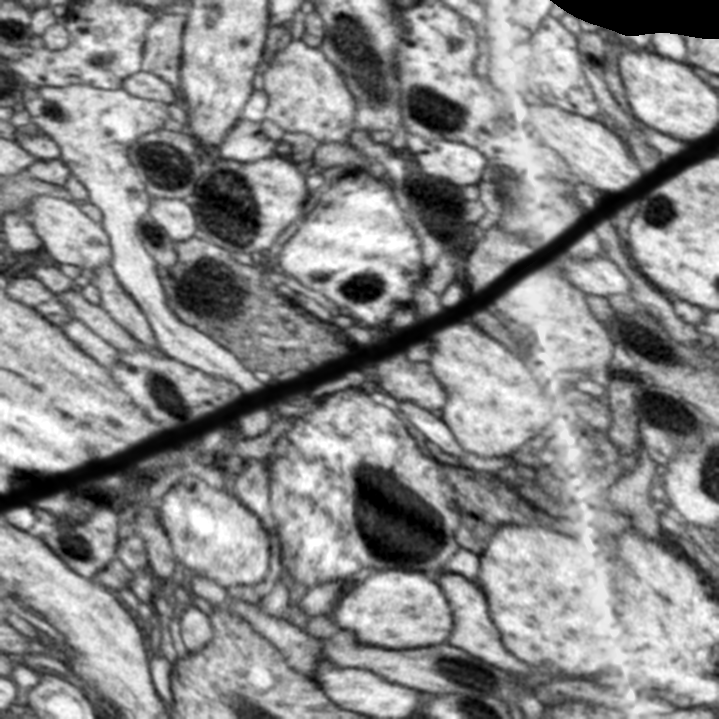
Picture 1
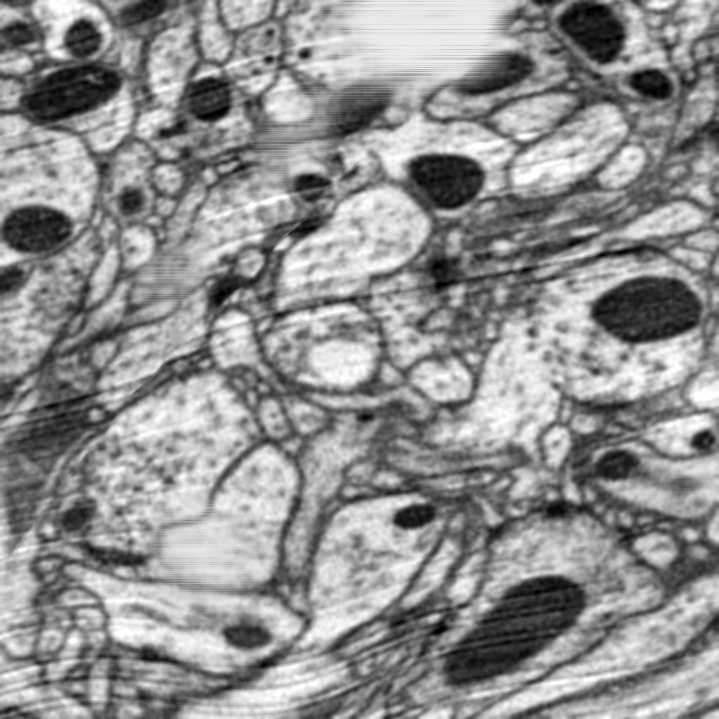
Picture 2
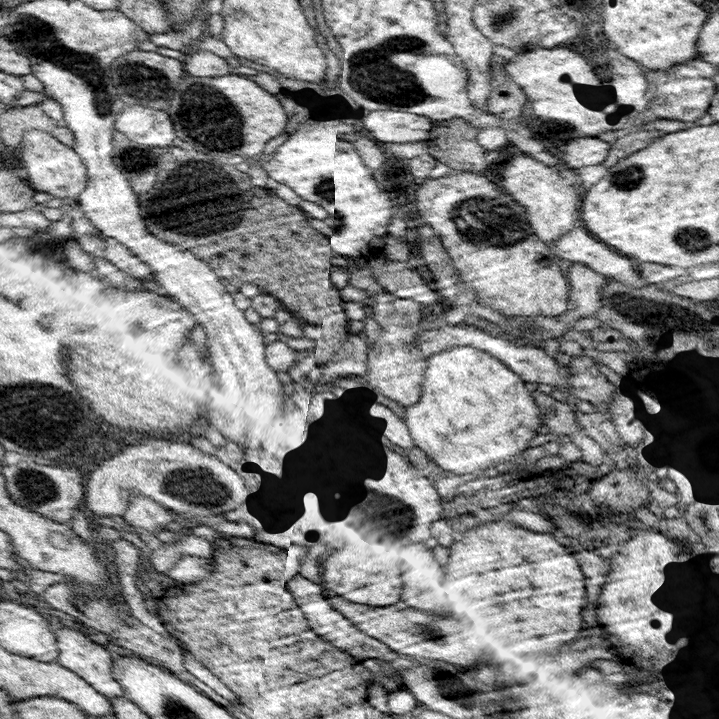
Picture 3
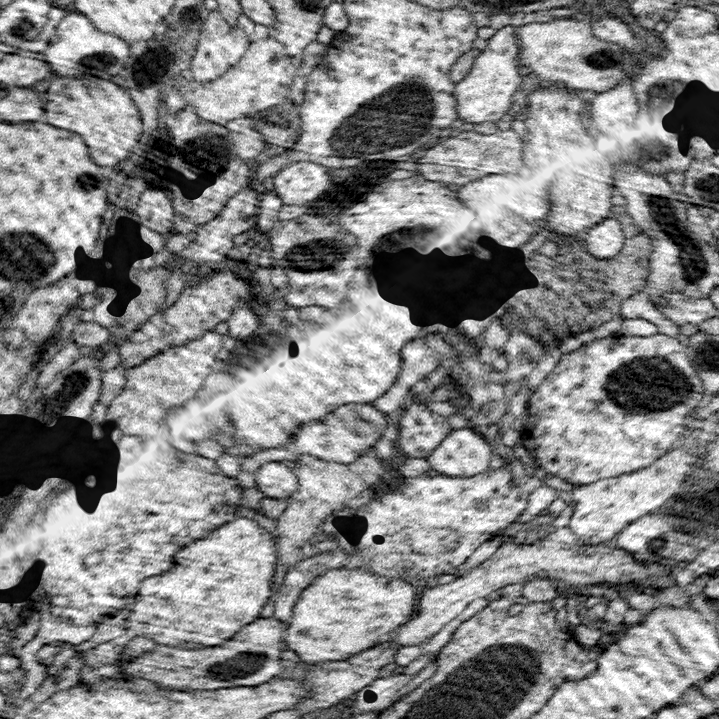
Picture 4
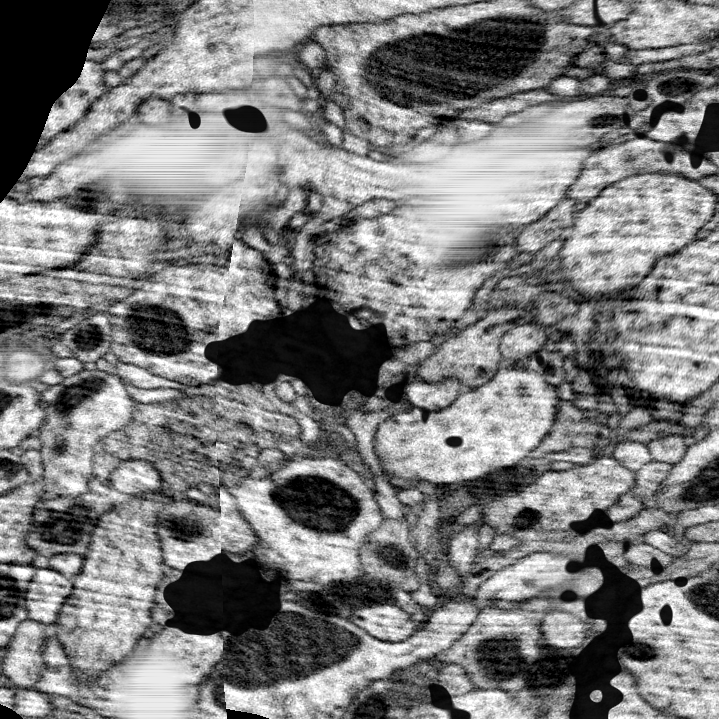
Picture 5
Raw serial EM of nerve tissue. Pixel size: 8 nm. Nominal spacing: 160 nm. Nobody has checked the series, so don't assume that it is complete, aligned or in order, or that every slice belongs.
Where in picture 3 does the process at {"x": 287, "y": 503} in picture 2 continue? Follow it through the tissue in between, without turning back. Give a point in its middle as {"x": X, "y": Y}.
{"x": 511, "y": 586}

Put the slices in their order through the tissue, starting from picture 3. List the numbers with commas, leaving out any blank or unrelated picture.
3, 1, 5, 4, 2

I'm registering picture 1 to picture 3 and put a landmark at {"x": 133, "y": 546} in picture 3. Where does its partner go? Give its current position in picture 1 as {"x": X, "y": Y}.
{"x": 159, "y": 630}

